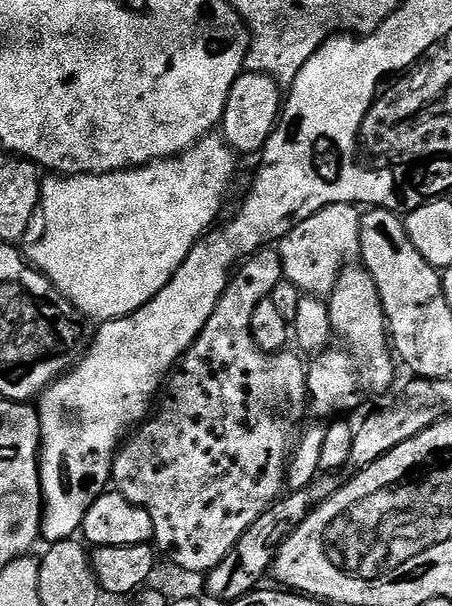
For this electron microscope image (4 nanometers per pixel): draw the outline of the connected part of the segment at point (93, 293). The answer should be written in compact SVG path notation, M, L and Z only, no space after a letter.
M210 135L201 141L196 141L193 146L184 153L178 153L176 157L166 157L164 161L152 161L149 165L139 165L131 169L117 169L113 173L74 173L72 175L49 175L41 182L41 203L39 206L40 220L45 220L45 234L33 245L33 250L27 253L28 260L34 269L41 274L60 291L64 297L73 304L90 322L104 323L114 321L120 317L131 315L142 309L146 303L155 297L163 287L179 271L181 264L187 259L187 255L197 245L202 237L210 232L213 220L225 201L225 192L233 181L233 172L237 169L238 158L232 149L220 135Z

